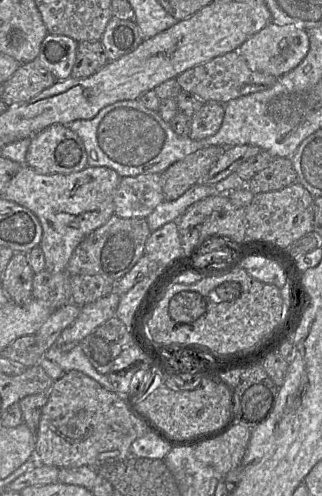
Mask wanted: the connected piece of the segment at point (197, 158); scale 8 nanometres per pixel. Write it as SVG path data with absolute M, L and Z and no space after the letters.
M217 145L197 150L160 173L165 201L177 199L190 187L199 183L201 177L208 173L225 148L227 147Z

